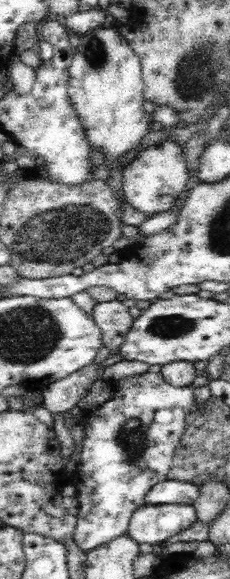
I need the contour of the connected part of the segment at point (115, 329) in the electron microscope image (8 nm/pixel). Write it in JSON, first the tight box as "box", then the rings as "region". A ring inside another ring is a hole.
{"box":[92,300,134,354],"region":[[[118,300],[103,301],[94,306],[92,317],[103,331],[102,345],[110,354],[120,353],[125,335],[134,321],[128,307]]]}

